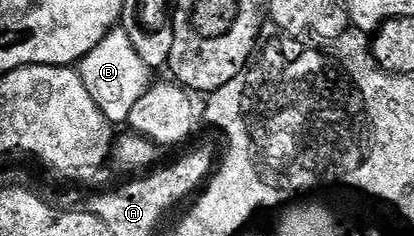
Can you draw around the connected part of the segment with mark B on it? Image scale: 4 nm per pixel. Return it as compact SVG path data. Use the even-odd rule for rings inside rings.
M123 27L113 28L79 61L79 71L83 78L83 86L87 86L87 94L95 98L95 106L99 106L110 125L124 125L129 119L131 110L140 99L144 98L155 83L154 69L146 68L143 58L135 54L135 46L131 46L131 38Z

